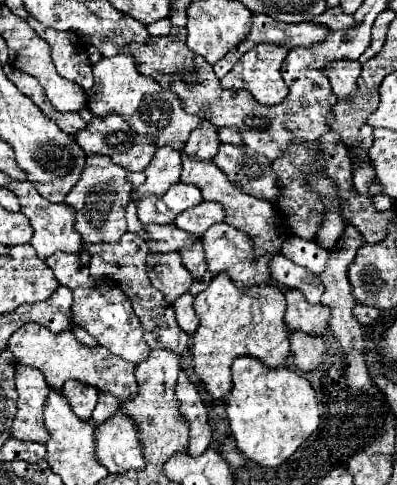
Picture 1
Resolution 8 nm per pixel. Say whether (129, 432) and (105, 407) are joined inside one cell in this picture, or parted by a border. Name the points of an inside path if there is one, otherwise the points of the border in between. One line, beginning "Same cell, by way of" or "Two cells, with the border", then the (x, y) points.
Two cells, with the border (95, 426), (99, 426), (102, 422), (108, 421), (115, 413), (118, 413), (120, 410)

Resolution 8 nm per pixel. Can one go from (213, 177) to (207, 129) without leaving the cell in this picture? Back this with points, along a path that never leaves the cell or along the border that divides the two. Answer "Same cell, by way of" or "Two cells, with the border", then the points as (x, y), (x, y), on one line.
Two cells, with the border (183, 149), (185, 150), (185, 153), (188, 153), (191, 157), (195, 157), (195, 159), (212, 159)

